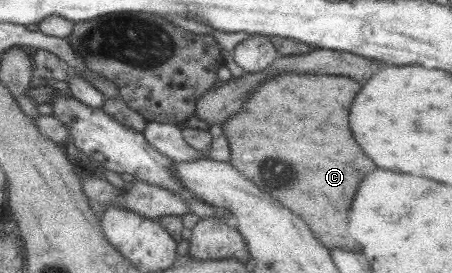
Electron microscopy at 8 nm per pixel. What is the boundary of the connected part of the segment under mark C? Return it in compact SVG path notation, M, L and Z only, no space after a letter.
M281 73L267 77L253 88L240 110L222 124L222 134L227 136L230 148L228 164L252 180L257 188L273 196L273 200L291 208L303 223L307 222L316 239L327 248L357 248L357 244L349 244L349 240L345 240L345 210L353 200L353 192L361 176L375 168L353 142L347 128L347 110L355 92L359 92L359 84L345 76Z

